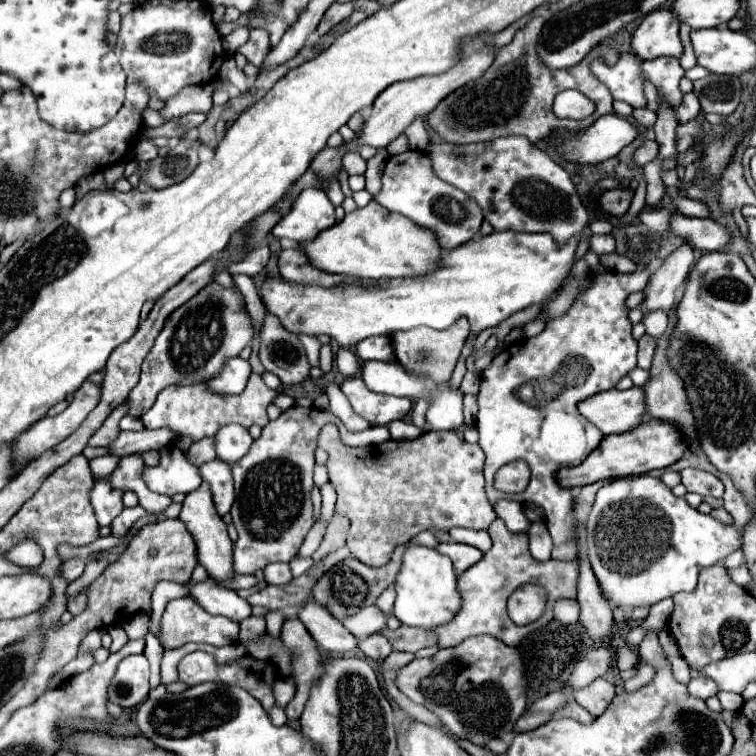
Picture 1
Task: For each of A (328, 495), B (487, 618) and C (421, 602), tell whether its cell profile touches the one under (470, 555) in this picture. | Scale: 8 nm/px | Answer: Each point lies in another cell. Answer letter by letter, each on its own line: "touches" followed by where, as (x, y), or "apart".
A: apart
B: touches (471, 565)
C: touches (449, 558)

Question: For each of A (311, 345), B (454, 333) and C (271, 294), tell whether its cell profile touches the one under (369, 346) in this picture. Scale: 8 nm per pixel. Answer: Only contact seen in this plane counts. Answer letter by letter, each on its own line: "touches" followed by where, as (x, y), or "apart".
A: apart
B: touches (393, 348)
C: touches (370, 336)

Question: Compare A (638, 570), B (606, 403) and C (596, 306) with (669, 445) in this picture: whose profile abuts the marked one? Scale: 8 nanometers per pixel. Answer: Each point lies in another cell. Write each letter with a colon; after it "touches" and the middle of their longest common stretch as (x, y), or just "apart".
A: touches (626, 476)
B: touches (626, 430)
C: touches (575, 465)

